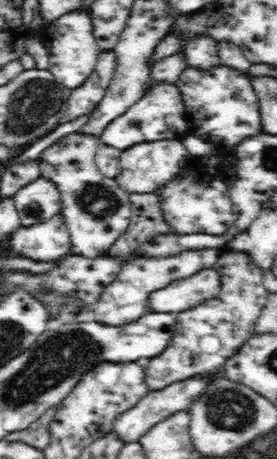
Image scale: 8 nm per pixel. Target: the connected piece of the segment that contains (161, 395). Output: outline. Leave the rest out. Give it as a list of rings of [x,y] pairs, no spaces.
[[[190,377],[162,388],[158,391],[148,391],[148,394],[140,399],[130,410],[123,412],[113,420],[113,432],[116,432],[118,438],[126,443],[139,442],[139,438],[148,432],[155,424],[161,420],[168,418],[175,412],[187,410],[205,390],[207,384],[202,381]]]

